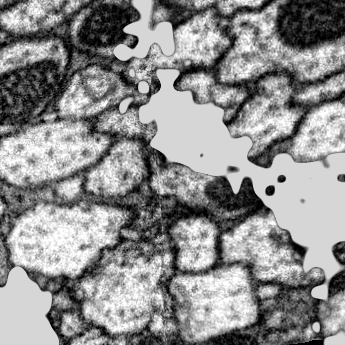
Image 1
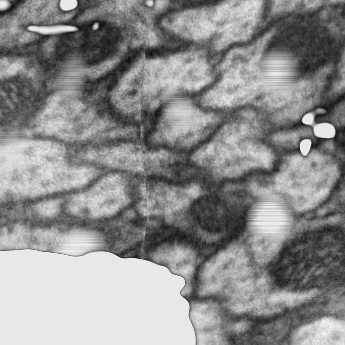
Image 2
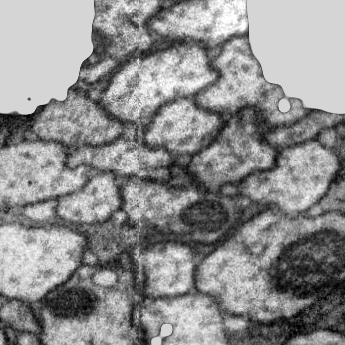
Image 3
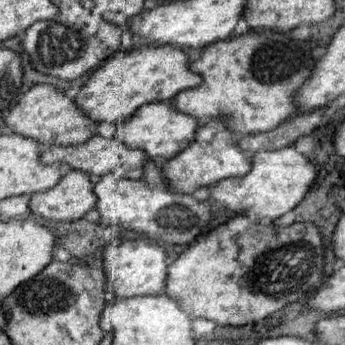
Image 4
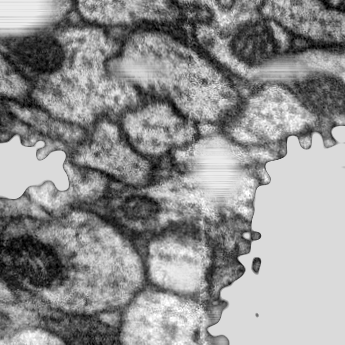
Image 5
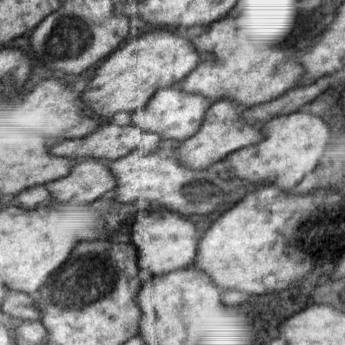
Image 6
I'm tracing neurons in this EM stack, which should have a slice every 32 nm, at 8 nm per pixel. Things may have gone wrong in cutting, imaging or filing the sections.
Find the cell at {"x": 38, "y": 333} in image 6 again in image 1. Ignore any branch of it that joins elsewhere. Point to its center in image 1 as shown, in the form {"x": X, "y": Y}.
{"x": 72, "y": 326}

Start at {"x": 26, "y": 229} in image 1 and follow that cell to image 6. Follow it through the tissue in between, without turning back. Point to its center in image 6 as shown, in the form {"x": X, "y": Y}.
{"x": 22, "y": 246}

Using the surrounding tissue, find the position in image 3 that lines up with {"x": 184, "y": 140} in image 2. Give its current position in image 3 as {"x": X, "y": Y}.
{"x": 186, "y": 142}

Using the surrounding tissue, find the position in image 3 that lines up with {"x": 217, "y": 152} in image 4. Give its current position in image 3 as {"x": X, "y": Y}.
{"x": 238, "y": 149}

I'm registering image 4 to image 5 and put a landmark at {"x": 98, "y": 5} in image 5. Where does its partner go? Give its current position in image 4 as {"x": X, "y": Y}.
{"x": 211, "y": 24}

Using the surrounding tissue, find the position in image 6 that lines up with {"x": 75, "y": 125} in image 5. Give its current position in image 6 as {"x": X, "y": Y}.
{"x": 260, "y": 103}

